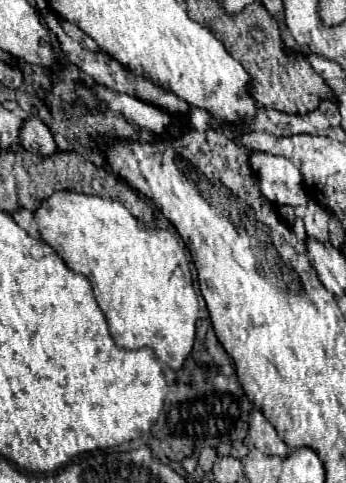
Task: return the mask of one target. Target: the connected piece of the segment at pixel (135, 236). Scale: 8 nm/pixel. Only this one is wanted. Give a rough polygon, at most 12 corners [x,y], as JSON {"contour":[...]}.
{"contour":[[55,191],[33,217],[115,343],[179,369],[200,308],[169,231]]}

